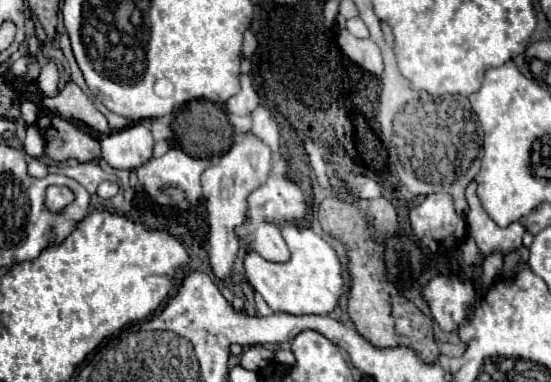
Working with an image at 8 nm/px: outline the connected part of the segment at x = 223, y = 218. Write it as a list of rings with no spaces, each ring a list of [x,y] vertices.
[[[242,135],[242,139],[238,143],[234,143],[226,155],[222,155],[214,161],[216,163],[212,163],[202,173],[202,191],[204,191],[204,199],[206,199],[208,225],[210,225],[208,259],[210,259],[214,277],[220,281],[226,281],[232,275],[234,261],[240,251],[238,239],[234,235],[234,227],[238,223],[242,223],[242,219],[246,215],[246,197],[250,195],[250,191],[254,191],[258,185],[262,185],[268,179],[268,175],[272,171],[272,159],[270,159],[270,149],[264,143],[258,143],[258,139],[254,139],[254,135]]]

